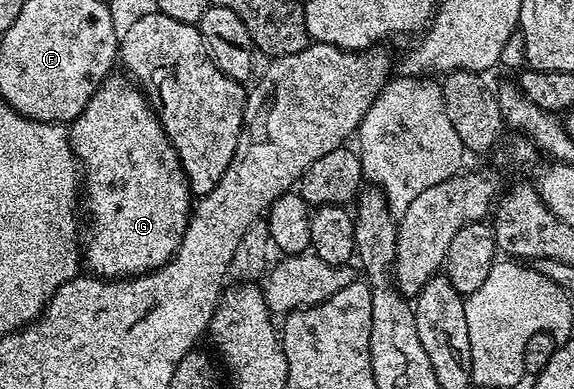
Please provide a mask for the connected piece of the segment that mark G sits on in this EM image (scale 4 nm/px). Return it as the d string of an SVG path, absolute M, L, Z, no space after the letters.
M109 75L107 79L100 85L98 91L90 99L90 103L86 103L86 107L82 111L82 115L78 115L70 122L68 129L68 138L72 144L72 150L77 161L82 166L82 201L88 204L88 225L86 221L86 244L82 249L82 257L86 262L86 269L89 274L105 279L123 279L126 277L138 277L142 273L152 273L158 267L162 267L168 261L175 257L180 244L184 238L184 232L188 229L188 218L190 210L194 205L194 194L188 188L188 176L184 174L182 163L178 159L178 155L174 151L174 147L170 143L170 139L166 135L166 131L162 127L162 123L156 117L156 112L152 110L145 97L143 89L132 80L131 76L116 77L117 75Z

